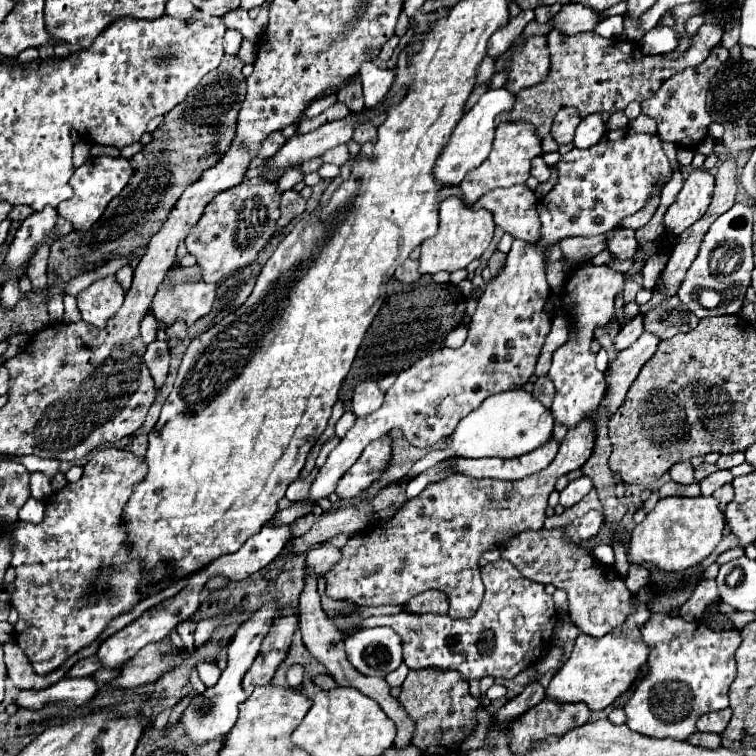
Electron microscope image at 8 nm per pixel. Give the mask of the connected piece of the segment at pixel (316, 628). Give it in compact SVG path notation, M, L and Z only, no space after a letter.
M304 567L304 589L300 593L300 613L298 613L298 619L300 619L300 633L302 633L302 641L304 645L308 647L308 651L326 665L328 669L328 675L334 677L334 681L338 685L344 685L344 687L354 687L358 691L362 691L364 695L368 695L370 699L374 699L382 711L396 723L396 739L394 739L394 745L396 747L406 747L412 739L412 731L414 731L414 723L412 719L406 715L406 711L400 707L400 703L390 697L390 685L384 681L384 679L378 679L378 677L366 677L362 673L358 673L350 661L346 659L346 653L344 653L344 639L342 639L342 633L338 633L338 629L334 629L334 625L330 625L328 617L322 613L322 607L320 607L320 595L318 595L318 589L316 589L316 573L310 571L308 567Z

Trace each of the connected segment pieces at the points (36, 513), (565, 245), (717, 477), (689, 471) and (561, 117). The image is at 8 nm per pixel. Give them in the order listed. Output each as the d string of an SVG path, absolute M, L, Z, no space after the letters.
M30 497L24 503L24 507L20 509L18 517L20 517L20 521L28 521L28 523L42 523L42 519L44 519L44 503Z
M606 235L602 237L588 237L588 239L580 239L580 237L572 237L562 241L560 245L564 257L572 263L586 263L590 261L594 255L598 255L602 249L606 249Z
M716 471L716 473L712 473L712 475L708 475L706 479L702 479L702 481L698 481L698 485L700 485L700 491L702 491L702 497L710 497L720 485L724 485L724 483L730 483L734 477L728 473L728 471Z
M678 463L678 465L672 465L670 467L670 477L676 481L676 483L694 483L694 467L692 463Z
M562 107L558 111L558 115L554 117L554 123L552 123L552 131L550 135L554 137L554 141L558 145L566 145L566 143L572 143L572 137L574 137L574 129L578 127L582 119L578 117L578 111L574 107Z

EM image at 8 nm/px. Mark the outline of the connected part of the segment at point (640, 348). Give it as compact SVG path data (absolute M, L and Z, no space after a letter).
M644 331L638 337L638 341L634 341L634 345L618 353L608 375L610 389L606 399L602 401L602 405L606 405L606 409L610 411L610 415L614 413L614 409L618 409L618 405L622 405L630 383L636 379L636 373L642 369L642 365L656 353L658 343L660 337L656 337L650 331Z

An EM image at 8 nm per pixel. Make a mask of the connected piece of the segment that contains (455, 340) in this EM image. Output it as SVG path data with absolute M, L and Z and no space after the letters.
M460 325L460 327L456 327L454 331L448 333L446 345L448 345L448 347L460 347L460 345L466 341L466 337L468 337L468 327Z

